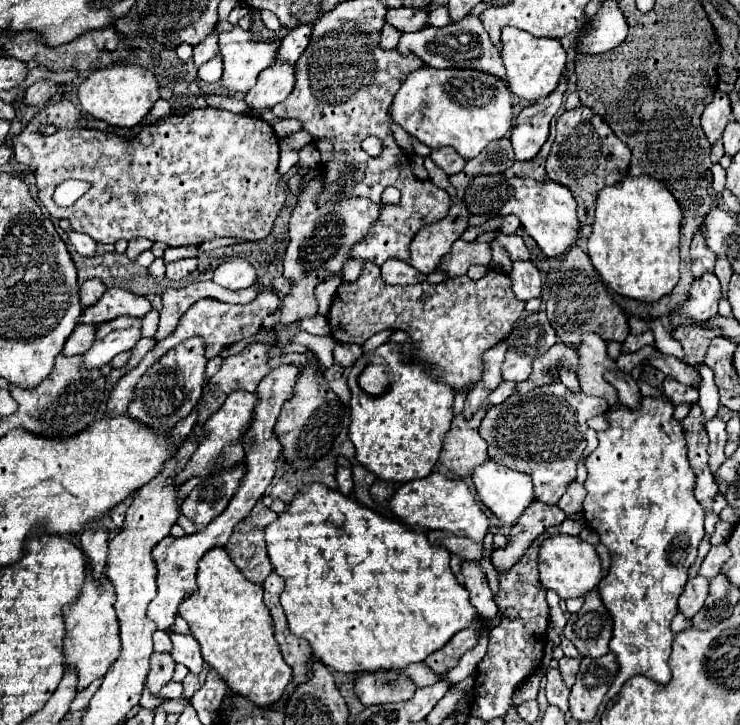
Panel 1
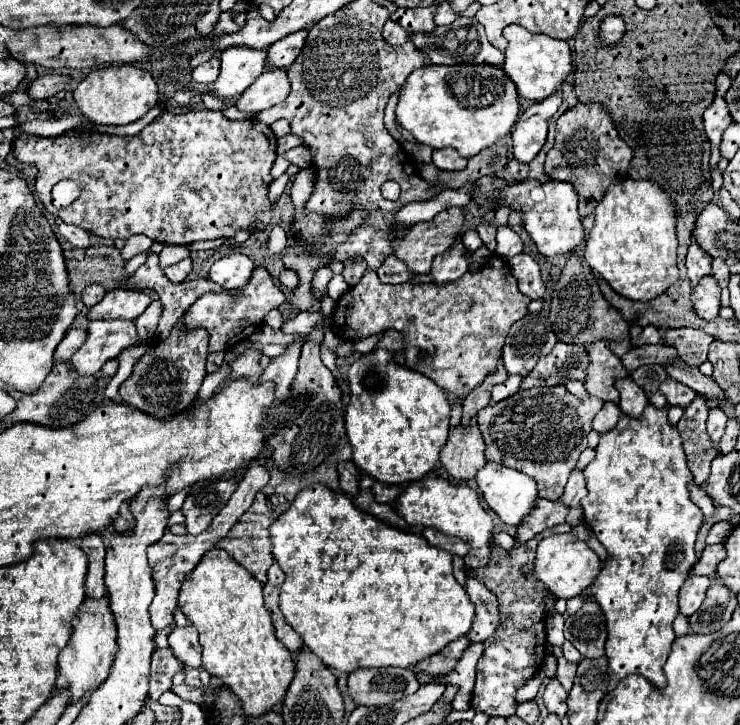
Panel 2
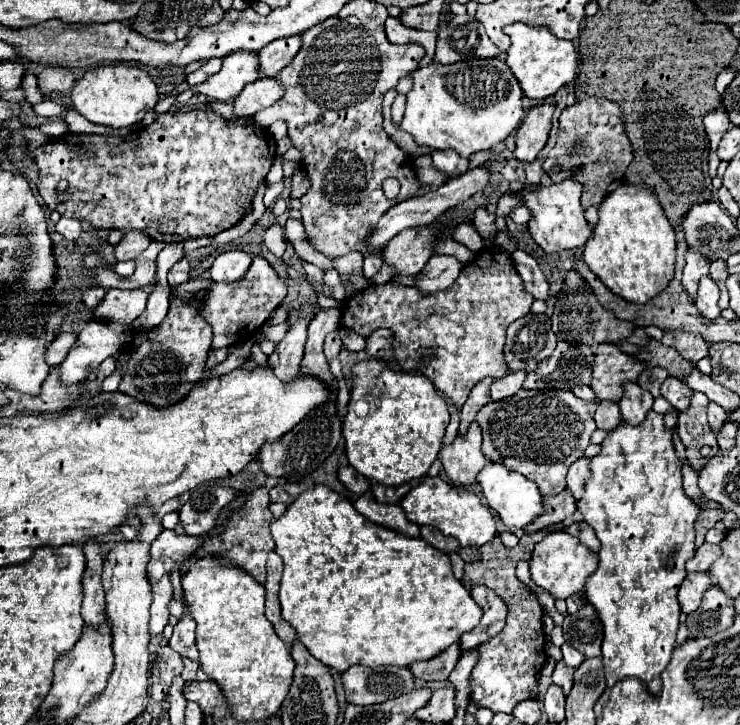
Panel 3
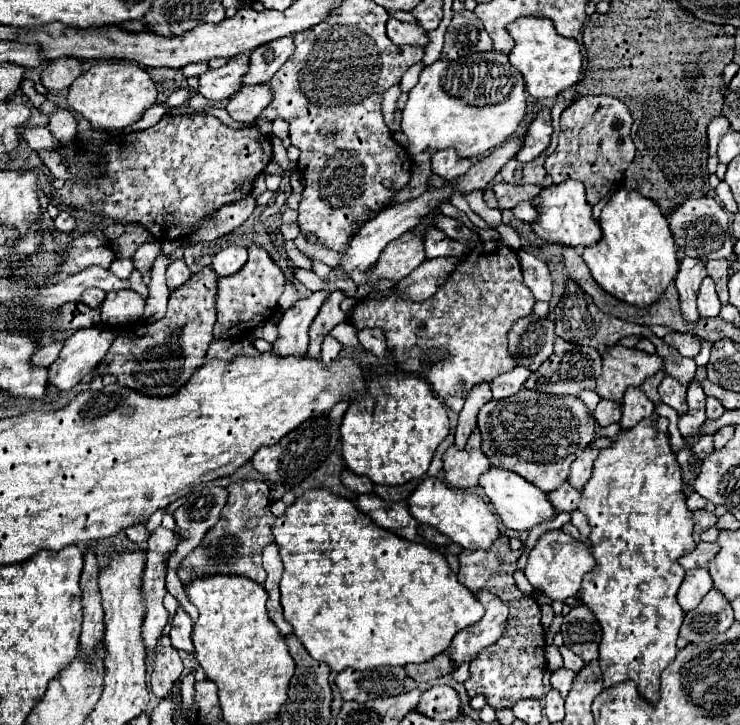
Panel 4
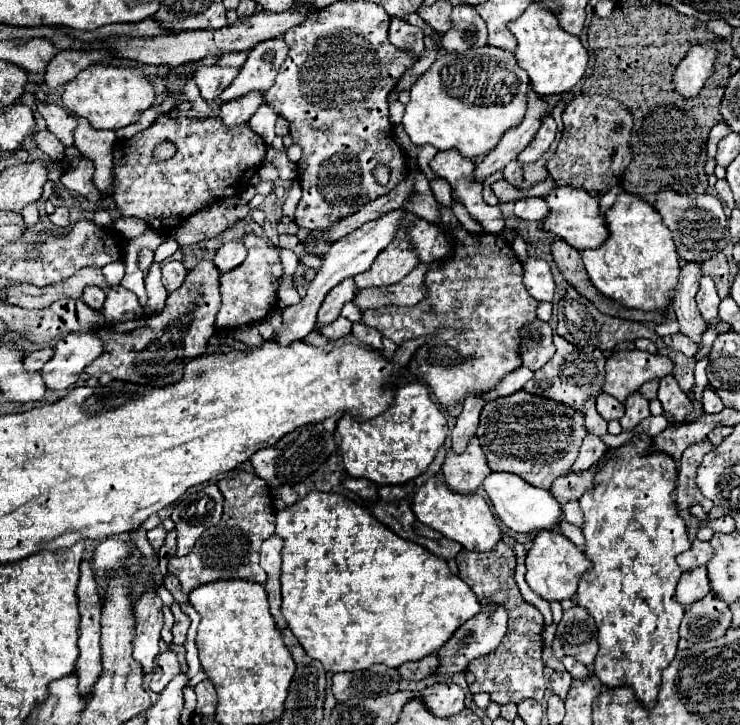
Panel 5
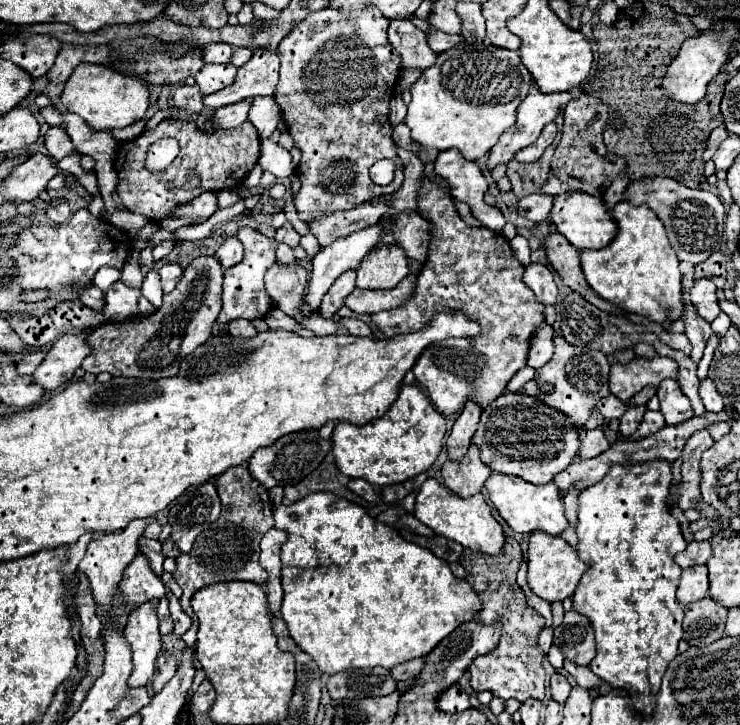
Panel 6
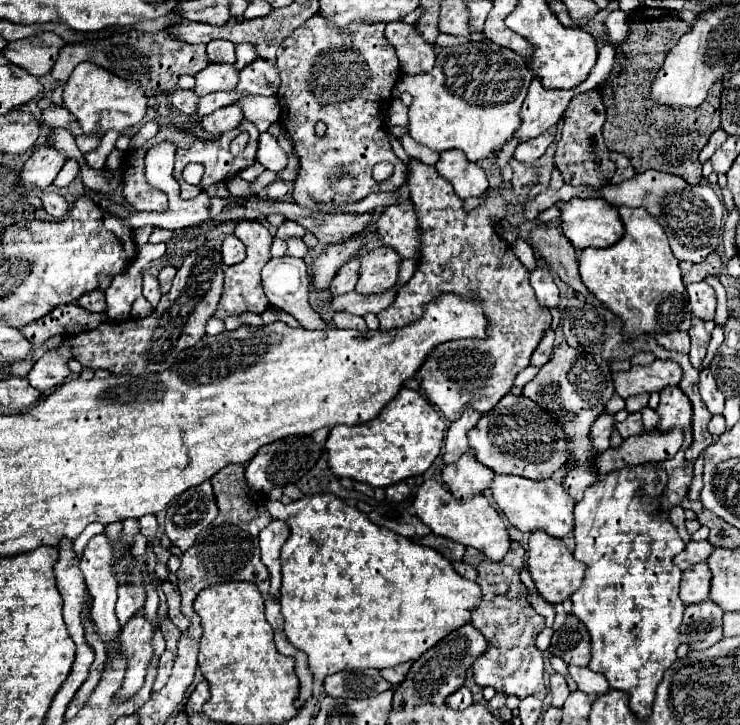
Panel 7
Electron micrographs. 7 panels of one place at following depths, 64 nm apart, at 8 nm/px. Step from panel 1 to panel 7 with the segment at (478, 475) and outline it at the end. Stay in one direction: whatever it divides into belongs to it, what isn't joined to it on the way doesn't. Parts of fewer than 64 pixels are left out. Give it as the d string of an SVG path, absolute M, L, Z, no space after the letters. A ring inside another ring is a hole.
M496 474L490 484L492 496L500 510L506 514L510 524L522 532L544 530L554 538L564 538L572 532L572 508L574 500L568 496L564 486L554 478L548 480L528 480L522 476L500 476Z

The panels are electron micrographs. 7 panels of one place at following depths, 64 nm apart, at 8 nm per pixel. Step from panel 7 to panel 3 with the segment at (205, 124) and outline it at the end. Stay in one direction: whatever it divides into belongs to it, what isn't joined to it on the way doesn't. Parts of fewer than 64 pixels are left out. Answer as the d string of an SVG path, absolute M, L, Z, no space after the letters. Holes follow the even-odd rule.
M258 78L252 84L246 84L240 96L234 100L234 116L252 118L256 112L272 106L282 96L282 86L274 78Z

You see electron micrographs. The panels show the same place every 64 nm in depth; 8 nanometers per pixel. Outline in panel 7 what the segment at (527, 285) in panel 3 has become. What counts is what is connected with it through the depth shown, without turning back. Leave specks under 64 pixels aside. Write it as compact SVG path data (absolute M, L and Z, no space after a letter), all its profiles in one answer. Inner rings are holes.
M536 268L530 272L530 284L536 292L536 298L546 308L558 308L560 302L560 290L552 278L552 274L546 268Z

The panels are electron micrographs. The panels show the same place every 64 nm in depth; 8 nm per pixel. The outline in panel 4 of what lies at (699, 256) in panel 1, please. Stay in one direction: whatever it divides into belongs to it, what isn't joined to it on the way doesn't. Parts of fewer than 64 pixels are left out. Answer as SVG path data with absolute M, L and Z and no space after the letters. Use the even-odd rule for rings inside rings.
M686 256L680 262L680 270L676 276L676 290L680 296L680 312L690 324L696 324L700 320L700 314L696 308L696 296L698 296L702 278L706 278L704 262L698 258Z

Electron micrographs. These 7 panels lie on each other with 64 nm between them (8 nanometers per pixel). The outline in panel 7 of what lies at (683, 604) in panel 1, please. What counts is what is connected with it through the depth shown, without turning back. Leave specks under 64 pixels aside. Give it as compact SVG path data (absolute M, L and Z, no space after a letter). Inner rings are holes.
M700 562L682 574L680 584L680 598L684 604L696 604L704 602L710 592L710 568L706 562Z

